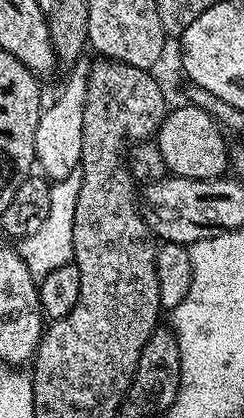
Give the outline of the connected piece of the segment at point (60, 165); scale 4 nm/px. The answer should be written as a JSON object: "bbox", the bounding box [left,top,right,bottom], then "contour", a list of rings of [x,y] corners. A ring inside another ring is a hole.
{"bbox":[35,59,92,183],"contour":[[[80,59],[70,66],[67,82],[59,93],[59,98],[51,106],[44,108],[37,119],[37,139],[35,140],[35,159],[42,176],[54,183],[65,179],[70,173],[79,169],[81,159],[81,123],[85,107],[87,76],[92,62]]]}

